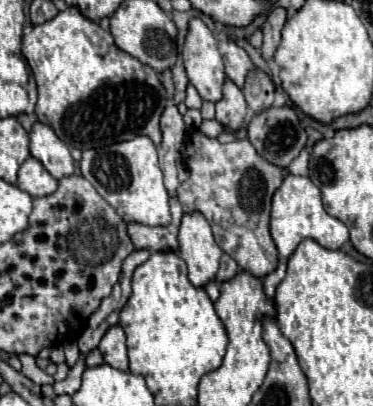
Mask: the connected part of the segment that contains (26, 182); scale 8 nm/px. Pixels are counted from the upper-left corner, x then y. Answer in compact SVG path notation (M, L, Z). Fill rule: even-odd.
M28 156L18 170L18 186L30 192L32 198L38 198L54 192L54 188L58 188L58 182L54 176L50 176L50 172L42 166L40 160Z

